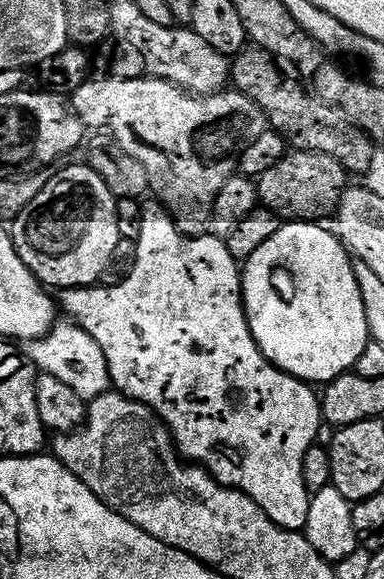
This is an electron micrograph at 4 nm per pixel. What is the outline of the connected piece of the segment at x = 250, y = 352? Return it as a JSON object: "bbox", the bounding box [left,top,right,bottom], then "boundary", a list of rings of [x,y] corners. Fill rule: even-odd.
{"bbox":[59,200,322,531],"boundary":[[[149,200],[142,205],[143,232],[139,232],[137,243],[137,263],[127,278],[122,278],[108,290],[105,284],[98,284],[80,290],[63,290],[59,294],[59,306],[62,311],[70,314],[72,321],[85,330],[103,348],[103,356],[109,365],[109,381],[120,393],[134,398],[137,402],[147,404],[154,410],[173,436],[177,444],[177,453],[190,463],[201,466],[216,482],[221,482],[230,490],[241,490],[267,517],[277,526],[285,530],[304,531],[309,511],[310,492],[303,484],[303,456],[315,445],[316,430],[322,424],[319,394],[310,383],[303,382],[266,360],[257,346],[249,330],[249,321],[245,315],[245,304],[241,293],[242,271],[239,263],[233,259],[228,245],[220,237],[202,236],[187,238],[177,231],[177,224],[169,216],[168,210],[156,200]]]}

